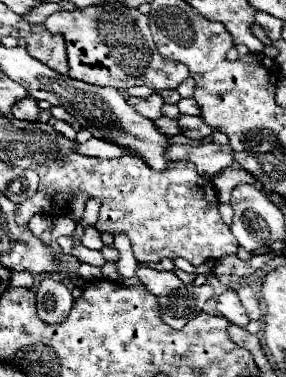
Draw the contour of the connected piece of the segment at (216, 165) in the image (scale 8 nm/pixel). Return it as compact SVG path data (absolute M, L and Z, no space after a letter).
M172 144L165 151L171 161L191 161L197 166L197 172L203 176L211 176L233 164L233 152L229 146L203 144L203 146L181 146Z

